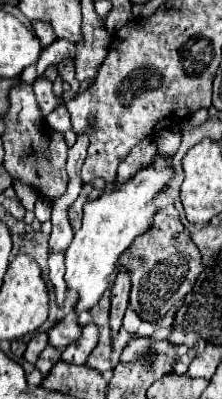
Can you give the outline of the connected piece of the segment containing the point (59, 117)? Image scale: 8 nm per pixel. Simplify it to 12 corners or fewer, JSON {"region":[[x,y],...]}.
{"region":[[60,105],[46,117],[50,128],[71,130],[70,114]]}

